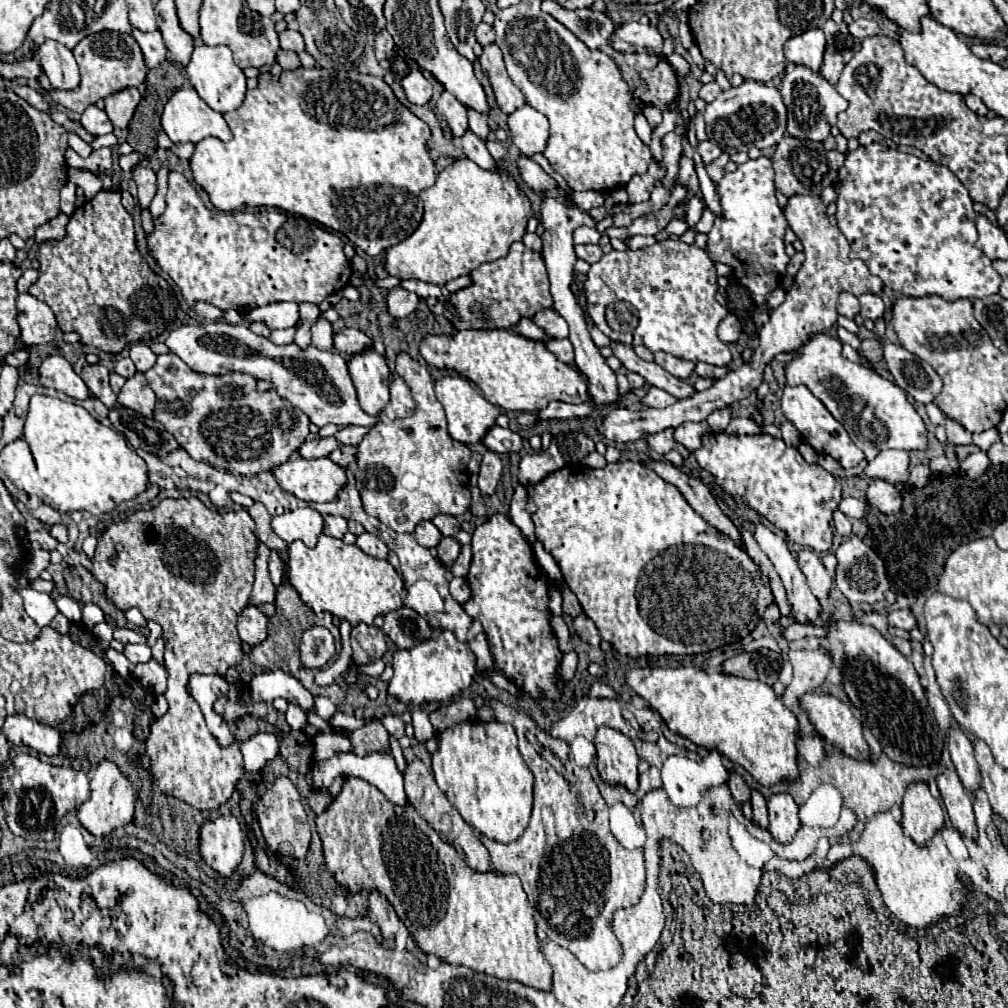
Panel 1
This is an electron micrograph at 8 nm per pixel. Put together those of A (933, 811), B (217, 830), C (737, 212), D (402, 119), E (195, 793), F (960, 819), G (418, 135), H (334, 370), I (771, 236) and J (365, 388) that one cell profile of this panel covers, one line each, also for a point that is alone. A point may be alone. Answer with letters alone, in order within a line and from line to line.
A
B
C I
D G
E
F
H
J

